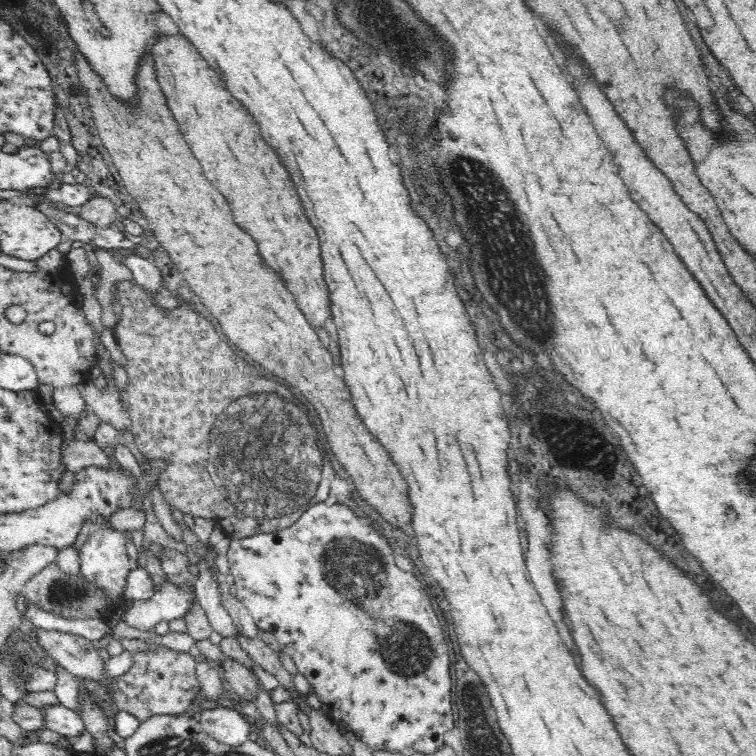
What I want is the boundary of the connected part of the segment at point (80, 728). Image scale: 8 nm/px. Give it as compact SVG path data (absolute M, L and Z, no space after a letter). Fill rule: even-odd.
M64 705L44 706L41 708L45 728L54 731L68 740L84 732L85 724L81 716Z

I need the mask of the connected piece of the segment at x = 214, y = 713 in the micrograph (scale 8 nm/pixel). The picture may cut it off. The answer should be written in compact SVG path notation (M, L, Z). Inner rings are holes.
M219 706L204 709L199 723L208 737L222 745L242 746L249 740L251 728L243 715L234 708Z

